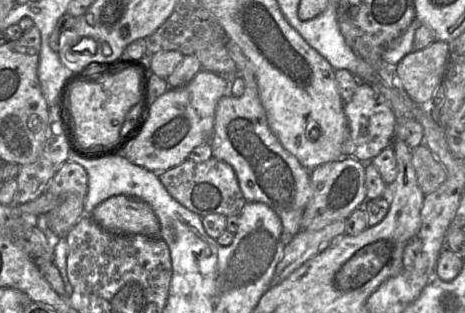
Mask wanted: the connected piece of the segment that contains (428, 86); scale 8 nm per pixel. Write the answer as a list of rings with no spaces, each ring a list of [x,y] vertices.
[[[439,40],[422,50],[410,52],[394,67],[398,86],[414,103],[431,101],[443,82],[448,57],[448,43]]]

